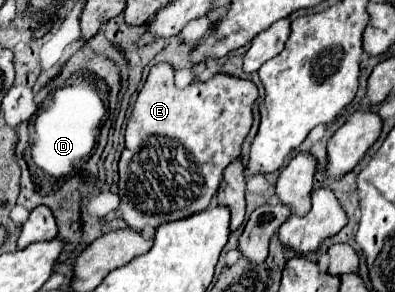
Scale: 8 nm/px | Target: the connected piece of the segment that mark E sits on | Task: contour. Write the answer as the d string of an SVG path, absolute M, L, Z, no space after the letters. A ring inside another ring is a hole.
M160 62L150 68L148 80L140 90L134 110L128 118L124 134L126 148L118 164L120 172L118 194L122 198L120 214L132 230L140 232L146 226L156 228L164 222L186 218L190 214L204 210L212 202L212 196L218 190L226 166L240 156L242 142L252 128L254 122L252 104L256 102L256 98L258 98L258 88L254 82L236 78L226 72L218 72L206 82L194 80L186 88L176 88L172 64Z

